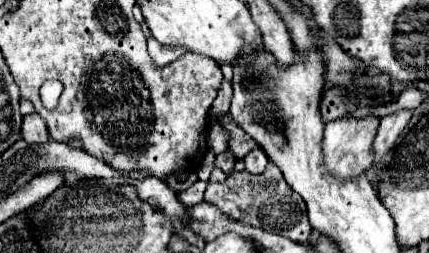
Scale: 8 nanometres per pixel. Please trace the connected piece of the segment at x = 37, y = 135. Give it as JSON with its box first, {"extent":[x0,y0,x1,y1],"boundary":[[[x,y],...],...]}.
{"extent":[21,113,49,143],"boundary":[[[37,113],[25,115],[25,117],[23,117],[21,137],[23,137],[25,141],[31,141],[31,143],[43,143],[43,141],[49,141],[49,133],[47,133],[45,121],[43,121]]]}

